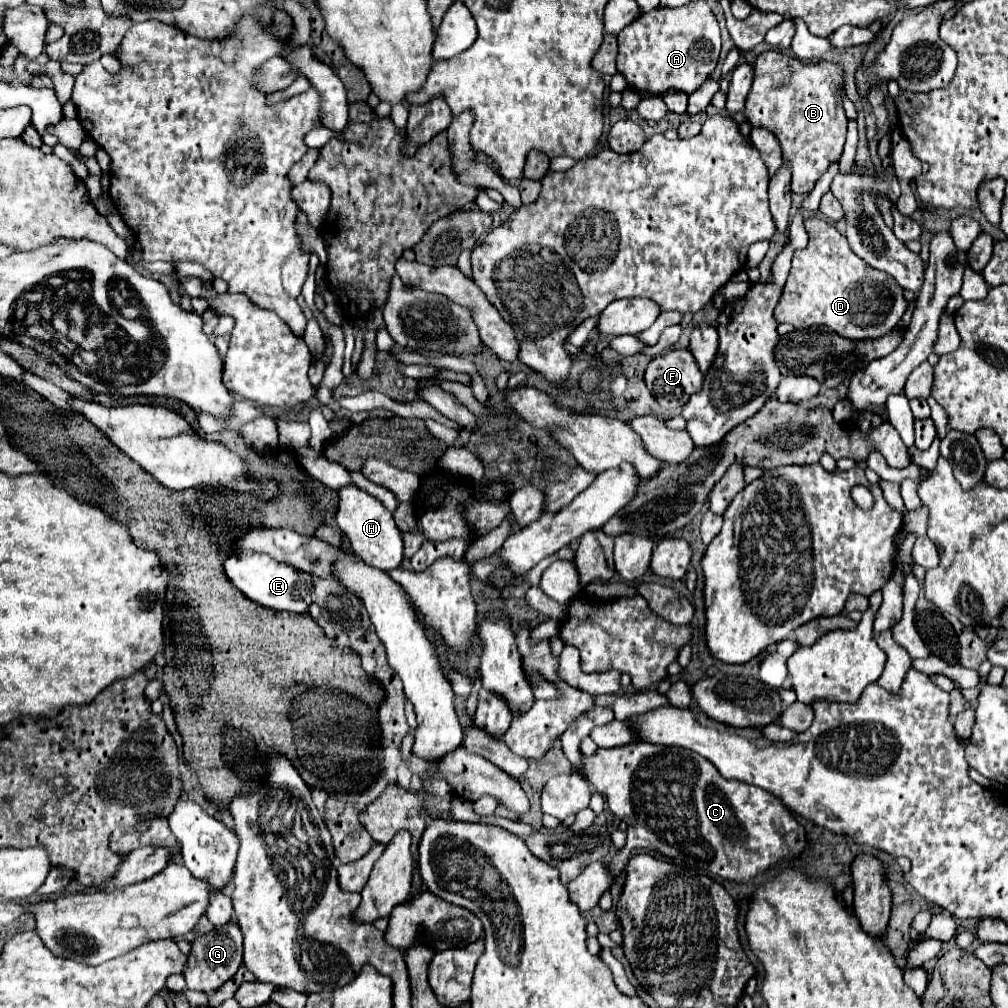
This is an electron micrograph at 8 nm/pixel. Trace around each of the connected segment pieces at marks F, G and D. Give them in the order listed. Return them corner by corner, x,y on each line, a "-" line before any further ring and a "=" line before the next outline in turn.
669,350
655,356
645,370
645,384
665,406
665,398
681,408
703,386
703,374
689,350
=
227,922
227,926
215,926
211,932
191,942
189,962
187,970
183,970
183,976
189,990
201,990
211,994
217,988
221,988
227,980
231,980
241,964
243,964
243,934
237,922
=
819,216
805,218
805,228
809,234
809,244
793,254
791,272
777,304
775,318
795,328
823,324
853,340
881,338
889,334
907,310
903,288
889,274
859,260
849,248
847,238
827,220

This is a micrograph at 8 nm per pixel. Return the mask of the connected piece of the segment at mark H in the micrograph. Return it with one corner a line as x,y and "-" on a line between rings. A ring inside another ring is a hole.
357,486
339,488
339,506
337,506
337,526
347,534
351,550
359,560
369,566
375,566
383,572
399,568
403,562
403,538
401,530
395,526
393,514
371,494

